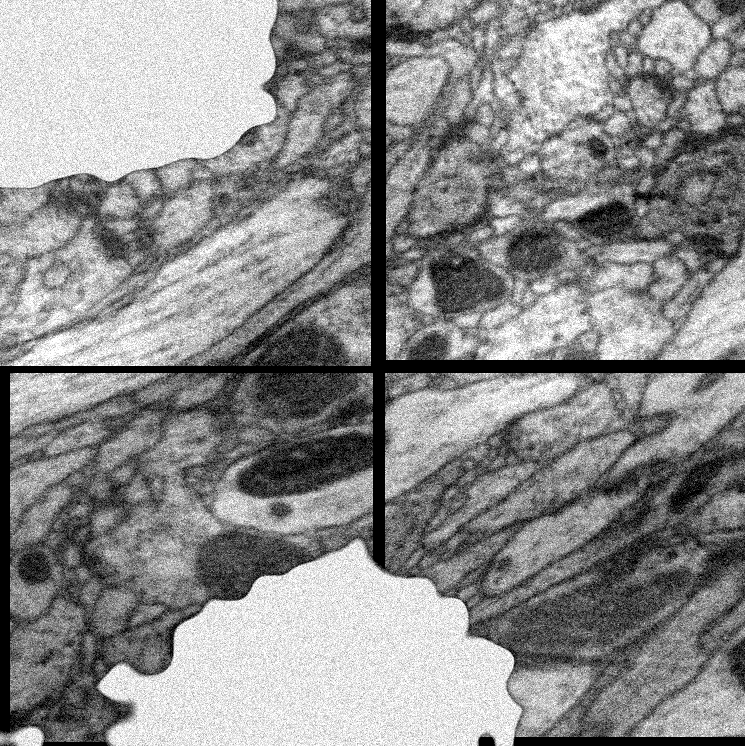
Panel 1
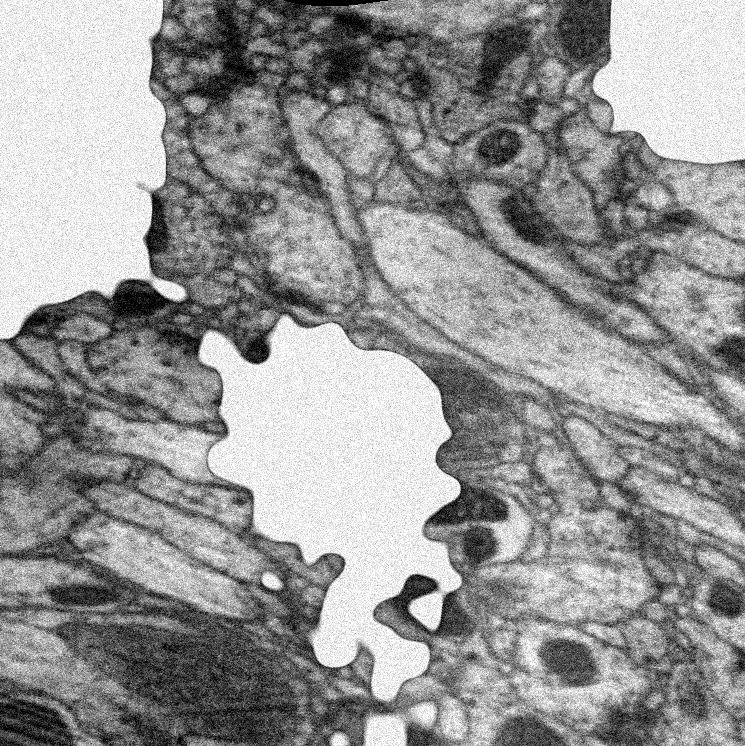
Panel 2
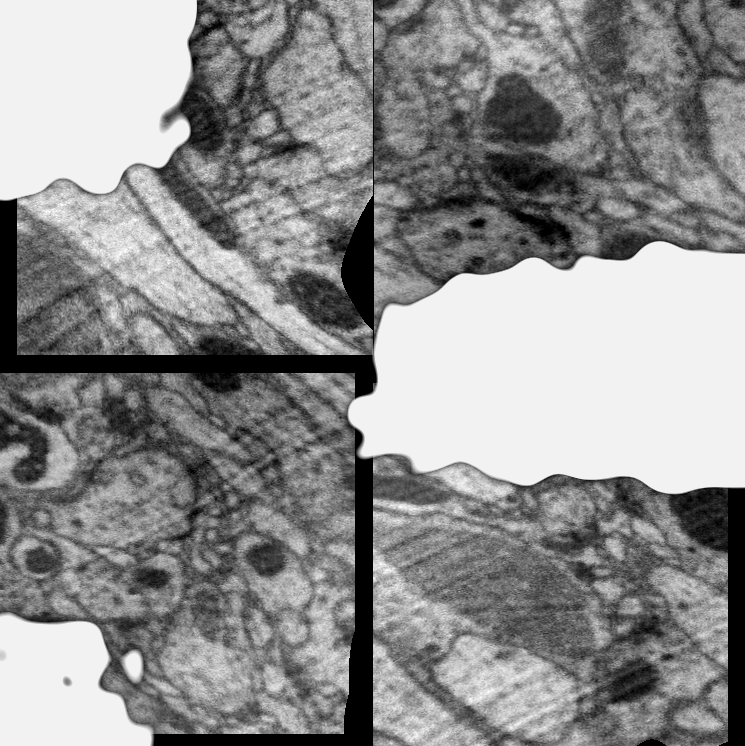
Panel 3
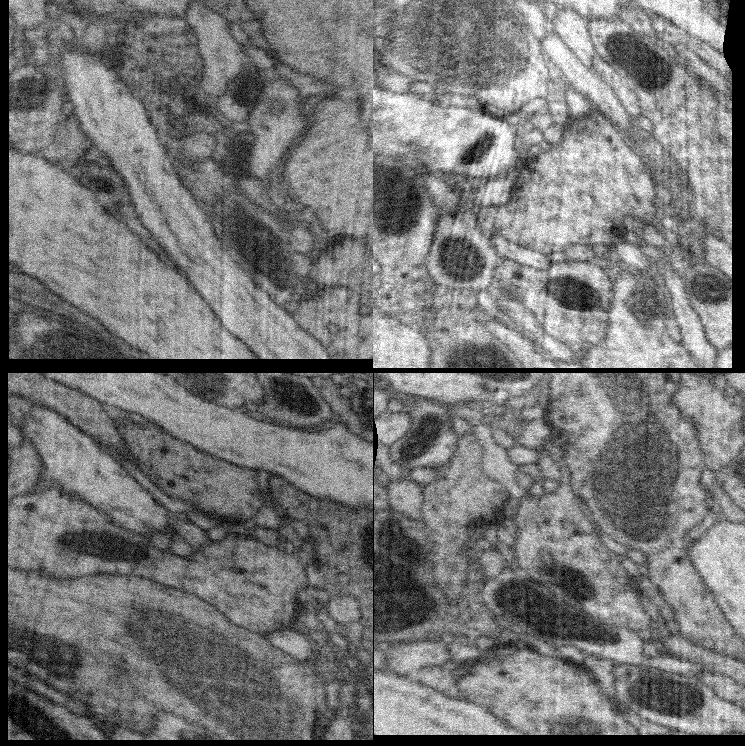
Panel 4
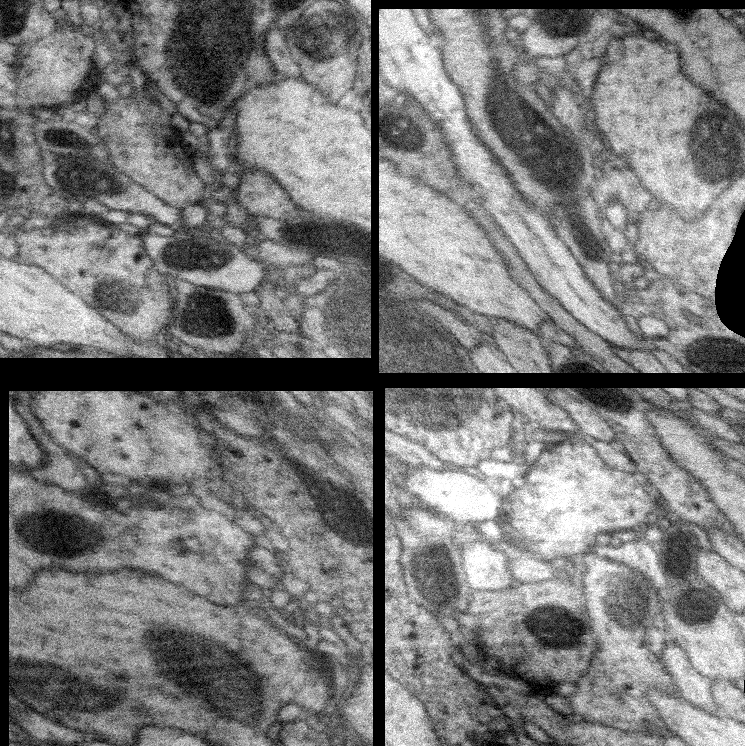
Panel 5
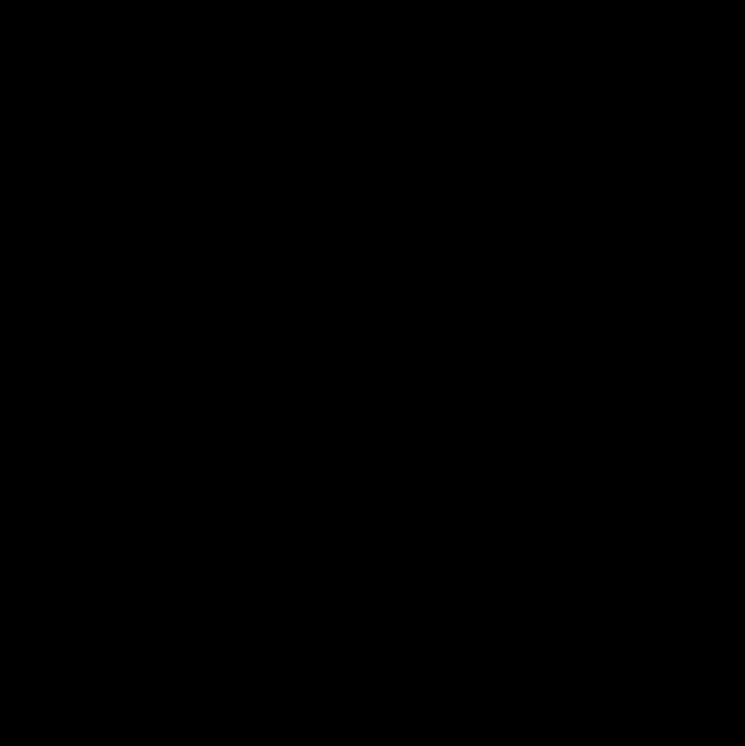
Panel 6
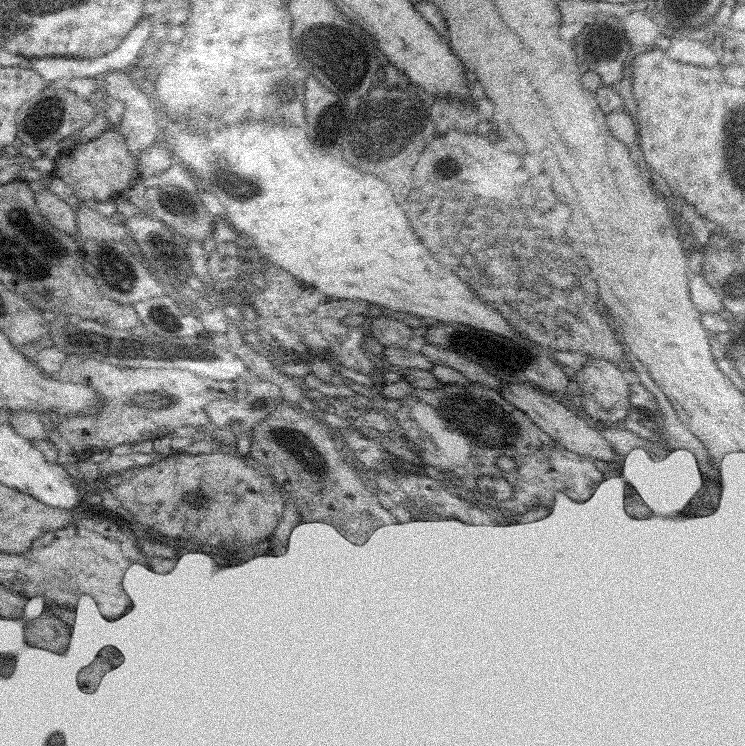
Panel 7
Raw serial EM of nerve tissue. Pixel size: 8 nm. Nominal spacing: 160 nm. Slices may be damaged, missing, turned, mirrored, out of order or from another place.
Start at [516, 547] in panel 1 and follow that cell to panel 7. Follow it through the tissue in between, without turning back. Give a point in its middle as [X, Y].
[6, 458]

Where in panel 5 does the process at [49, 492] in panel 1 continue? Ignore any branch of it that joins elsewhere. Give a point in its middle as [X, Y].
[733, 586]

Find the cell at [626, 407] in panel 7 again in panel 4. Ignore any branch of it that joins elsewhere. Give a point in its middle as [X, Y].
[572, 31]

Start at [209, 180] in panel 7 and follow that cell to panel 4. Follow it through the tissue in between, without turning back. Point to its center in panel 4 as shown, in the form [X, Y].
[30, 212]

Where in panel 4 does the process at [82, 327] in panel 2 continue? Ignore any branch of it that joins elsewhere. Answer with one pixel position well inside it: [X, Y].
[407, 660]

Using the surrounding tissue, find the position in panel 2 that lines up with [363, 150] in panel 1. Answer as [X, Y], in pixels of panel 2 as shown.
[376, 187]

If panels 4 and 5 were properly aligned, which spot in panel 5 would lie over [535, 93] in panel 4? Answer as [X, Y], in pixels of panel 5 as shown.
[496, 431]

